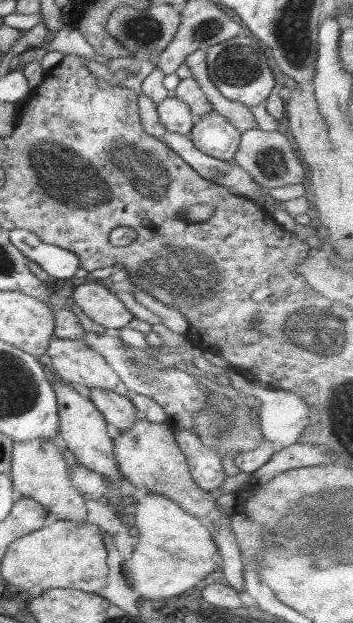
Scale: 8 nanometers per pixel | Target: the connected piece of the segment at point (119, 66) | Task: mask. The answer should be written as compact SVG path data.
M138 57L114 58L108 61L107 66L114 74L118 84L122 84L126 89L133 90L138 95L142 94L140 85L145 78L148 78L155 66L146 59Z

